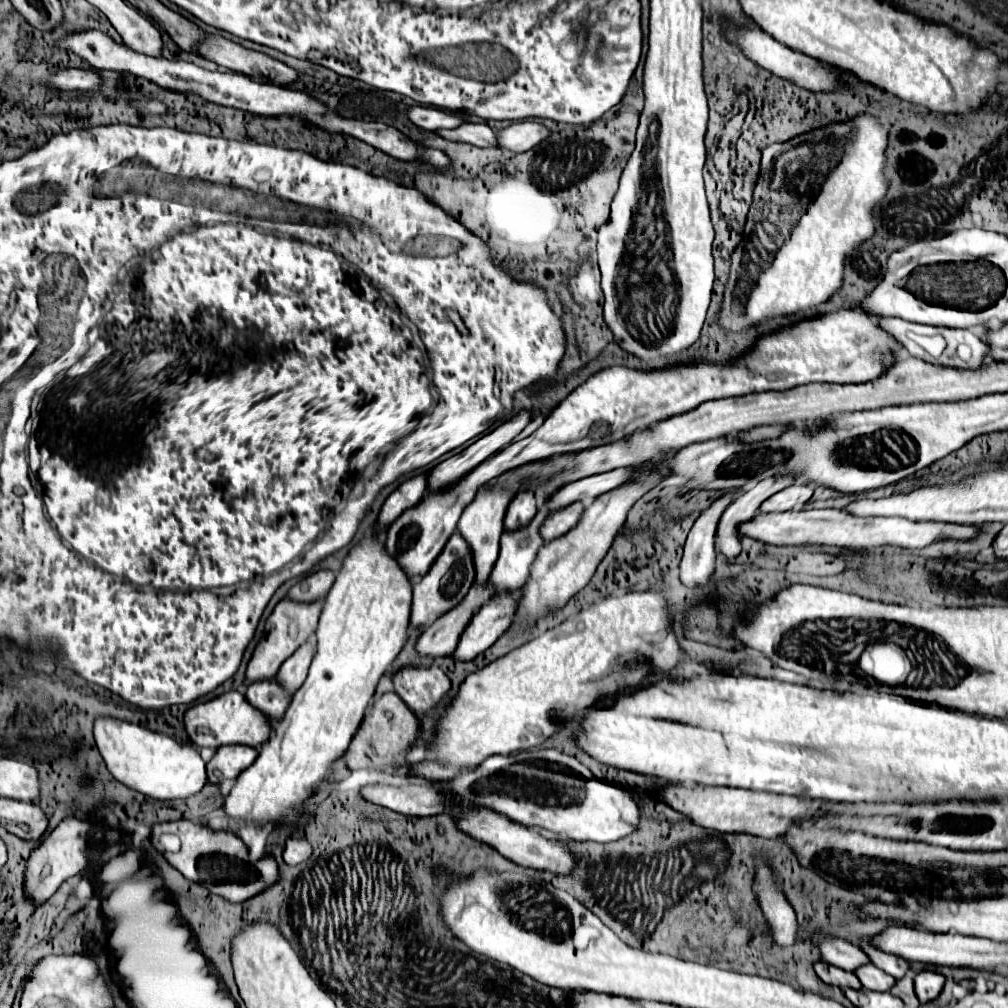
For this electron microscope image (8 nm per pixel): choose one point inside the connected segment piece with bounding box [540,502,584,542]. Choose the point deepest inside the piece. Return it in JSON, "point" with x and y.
{"point":[558,522]}

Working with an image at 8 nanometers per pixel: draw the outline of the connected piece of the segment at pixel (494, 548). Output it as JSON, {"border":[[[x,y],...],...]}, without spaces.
{"border":[[[484,486],[482,490],[478,490],[476,498],[464,508],[460,520],[458,520],[458,534],[466,540],[470,552],[472,552],[472,560],[474,560],[474,570],[476,570],[476,584],[484,584],[494,568],[494,562],[498,558],[498,540],[500,534],[504,532],[502,528],[502,520],[504,520],[504,512],[510,504],[510,492],[504,492],[500,488],[494,486]]]}

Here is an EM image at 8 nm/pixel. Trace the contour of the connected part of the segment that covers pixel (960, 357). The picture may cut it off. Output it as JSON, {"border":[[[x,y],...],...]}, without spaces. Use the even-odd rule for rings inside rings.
{"border":[[[882,318],[882,328],[890,332],[902,346],[916,358],[938,366],[952,368],[978,368],[986,362],[988,346],[972,330],[954,330],[954,328],[934,328],[928,324],[914,324],[902,318]]]}

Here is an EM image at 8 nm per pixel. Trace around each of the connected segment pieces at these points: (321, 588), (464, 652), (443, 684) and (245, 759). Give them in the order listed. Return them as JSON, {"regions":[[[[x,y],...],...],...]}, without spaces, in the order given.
{"regions":[[[[318,570],[314,574],[306,576],[302,582],[294,584],[290,588],[290,592],[286,594],[286,598],[292,602],[300,602],[300,604],[318,602],[318,600],[326,598],[332,584],[334,584],[334,574],[330,570]]],[[[506,594],[494,596],[468,622],[458,640],[456,650],[452,652],[452,658],[456,662],[470,662],[484,650],[488,650],[500,638],[500,634],[504,634],[506,628],[512,624],[514,612],[516,612],[514,596]]],[[[402,668],[392,682],[396,694],[416,714],[432,712],[452,696],[452,682],[440,668]]],[[[220,746],[206,764],[208,782],[222,784],[224,780],[234,780],[256,760],[256,756],[258,752],[252,746]]]]}

